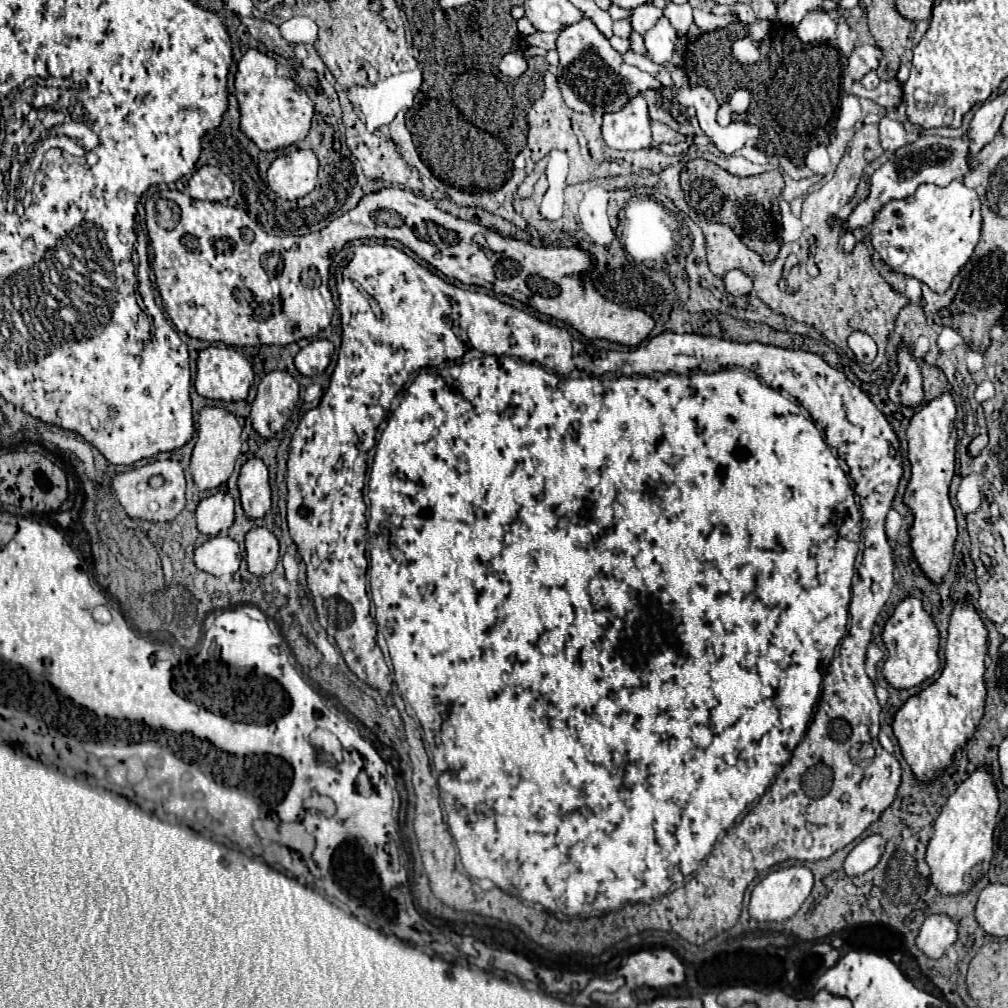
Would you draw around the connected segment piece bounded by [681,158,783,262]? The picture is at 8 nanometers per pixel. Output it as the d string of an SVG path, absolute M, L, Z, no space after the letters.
M691 160L681 170L681 188L685 190L687 204L697 212L701 220L707 222L721 222L731 226L743 244L751 250L759 252L767 262L775 260L779 254L779 230L781 230L781 216L779 216L779 196L783 190L783 176L779 170L763 172L759 176L739 178L729 174L727 170L719 168L707 160Z

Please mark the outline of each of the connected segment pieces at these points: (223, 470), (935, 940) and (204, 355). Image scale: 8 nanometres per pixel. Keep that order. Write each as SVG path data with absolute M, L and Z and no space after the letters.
M205 406L199 412L197 444L193 448L191 466L189 466L195 486L199 490L211 490L211 488L225 484L233 472L239 452L241 452L241 426L239 426L237 418L219 406Z
M931 914L925 918L917 936L917 946L929 958L941 958L949 946L959 940L959 924L947 914Z
M209 346L199 352L197 358L197 376L195 376L195 390L211 400L245 400L247 392L254 382L254 371L245 356L241 356L235 348L217 348Z

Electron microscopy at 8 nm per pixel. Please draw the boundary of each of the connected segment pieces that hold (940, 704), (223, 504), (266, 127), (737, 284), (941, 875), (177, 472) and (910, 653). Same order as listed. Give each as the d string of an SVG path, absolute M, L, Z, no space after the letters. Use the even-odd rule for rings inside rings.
M961 598L951 614L949 638L945 648L945 668L941 676L921 694L909 698L895 714L893 732L899 740L903 758L921 782L933 780L943 768L951 764L957 748L973 736L985 706L985 654L987 654L987 628L979 618L971 598Z
M215 492L203 498L197 506L197 528L205 536L225 532L233 524L233 496L229 492Z
M249 48L243 54L237 64L235 94L241 108L241 130L261 150L277 150L305 140L311 128L315 104L307 92L295 84L293 78L277 74L277 62L271 56L257 48Z
M731 270L725 274L725 290L733 296L745 296L753 290L753 280L743 270Z
M981 764L959 788L949 796L943 812L933 824L933 836L927 846L927 864L931 868L931 880L943 894L967 892L975 878L985 874L993 856L993 830L999 812L999 798L995 780L987 764Z
M155 460L151 464L133 468L129 472L115 474L113 476L113 492L115 492L117 500L121 502L121 506L125 508L125 512L131 518L143 518L143 520L151 520L151 522L173 520L185 508L185 476L183 476L183 468L173 460ZM151 476L161 476L163 484L159 488L153 488L149 484Z
M915 596L905 598L897 604L893 616L887 620L883 630L883 642L889 652L889 658L883 664L883 676L889 682L889 686L901 690L901 688L913 688L927 678L931 678L939 670L939 630L931 618L931 614L925 610L923 602Z

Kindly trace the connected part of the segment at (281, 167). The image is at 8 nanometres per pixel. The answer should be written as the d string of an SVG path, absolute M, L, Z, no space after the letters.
M291 150L275 158L267 170L267 184L285 200L299 200L317 184L317 156L313 150Z

